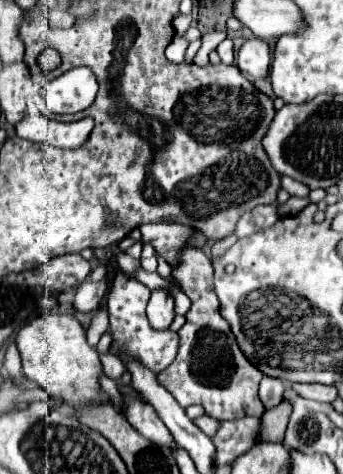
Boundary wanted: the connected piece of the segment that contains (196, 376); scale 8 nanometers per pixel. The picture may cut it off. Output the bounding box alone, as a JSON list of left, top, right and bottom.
[159,246,265,422]

